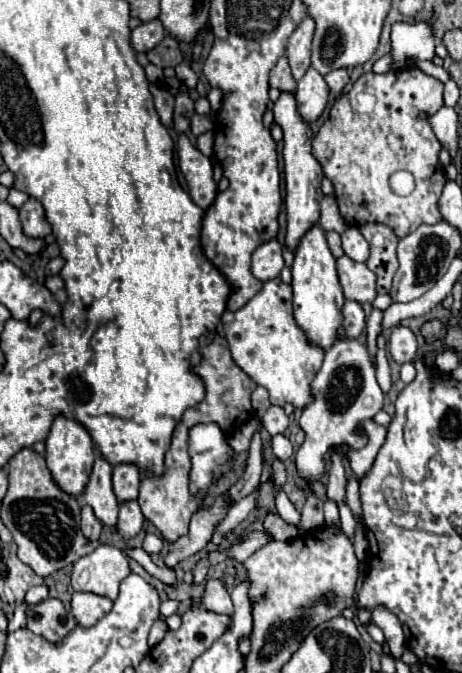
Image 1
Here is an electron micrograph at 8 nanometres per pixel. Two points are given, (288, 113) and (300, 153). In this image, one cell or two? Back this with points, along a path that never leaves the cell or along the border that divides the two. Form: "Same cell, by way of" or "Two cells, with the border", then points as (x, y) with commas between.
Same cell, by way of (298, 133)

